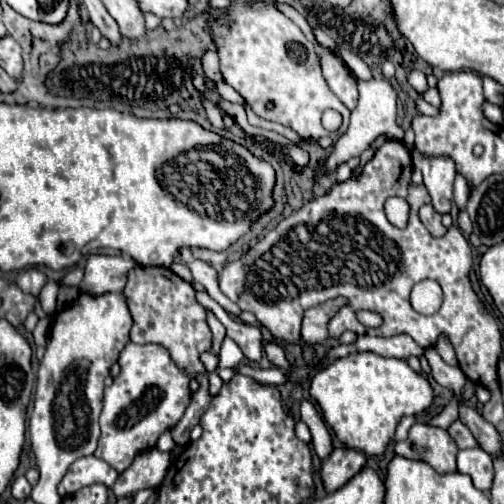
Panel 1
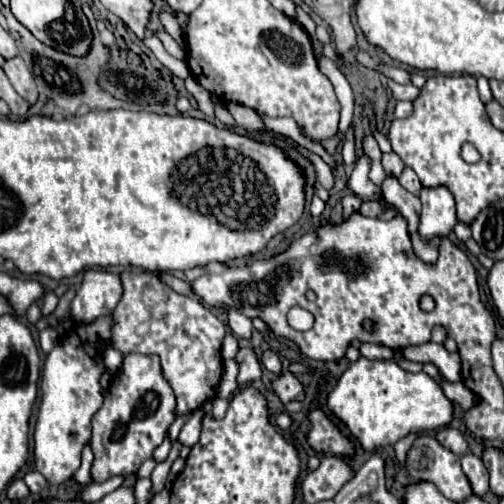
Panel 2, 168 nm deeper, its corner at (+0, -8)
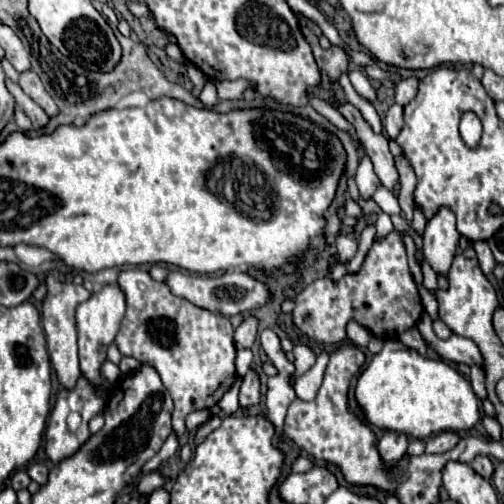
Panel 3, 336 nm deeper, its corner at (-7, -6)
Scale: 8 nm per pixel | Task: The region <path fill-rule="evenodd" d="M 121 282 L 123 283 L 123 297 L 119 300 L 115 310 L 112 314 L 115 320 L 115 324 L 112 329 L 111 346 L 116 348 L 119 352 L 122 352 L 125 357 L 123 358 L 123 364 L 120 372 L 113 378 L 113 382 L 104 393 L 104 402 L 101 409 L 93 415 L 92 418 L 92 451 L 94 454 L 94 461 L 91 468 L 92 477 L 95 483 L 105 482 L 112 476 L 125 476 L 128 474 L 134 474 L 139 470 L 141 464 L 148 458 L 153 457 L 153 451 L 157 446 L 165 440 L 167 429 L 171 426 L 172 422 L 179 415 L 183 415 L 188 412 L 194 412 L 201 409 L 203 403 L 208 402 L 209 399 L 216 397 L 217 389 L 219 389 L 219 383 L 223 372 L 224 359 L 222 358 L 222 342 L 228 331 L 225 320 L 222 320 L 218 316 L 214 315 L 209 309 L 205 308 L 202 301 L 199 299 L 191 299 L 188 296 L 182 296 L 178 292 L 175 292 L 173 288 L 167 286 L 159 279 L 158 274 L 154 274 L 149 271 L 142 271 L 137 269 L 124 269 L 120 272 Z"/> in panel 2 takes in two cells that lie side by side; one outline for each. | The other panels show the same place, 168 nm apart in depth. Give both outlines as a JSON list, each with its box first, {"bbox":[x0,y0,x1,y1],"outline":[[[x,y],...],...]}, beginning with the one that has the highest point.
[{"bbox":[111,269,228,417],"outline":[[[137,269],[120,272],[123,283],[123,297],[112,314],[115,324],[112,329],[111,346],[124,355],[156,355],[161,361],[165,379],[173,388],[176,398],[176,417],[201,409],[203,403],[216,397],[223,372],[222,342],[228,331],[225,320],[205,308],[199,299],[191,299],[175,292],[159,279],[158,274]]]},{"bbox":[91,354,176,483],"outline":[[[126,354],[120,372],[104,393],[101,409],[92,418],[92,451],[94,461],[91,468],[95,483],[105,482],[112,476],[134,474],[141,464],[153,457],[153,451],[165,440],[167,429],[176,419],[176,398],[171,384],[165,379],[161,361],[156,355]]]}]

